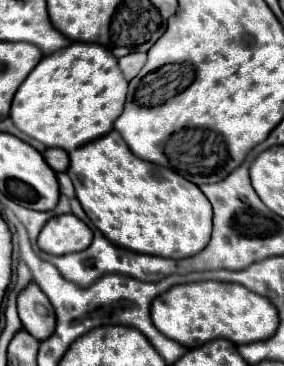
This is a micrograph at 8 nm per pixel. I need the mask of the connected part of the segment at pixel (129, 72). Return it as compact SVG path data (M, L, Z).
M128 54L126 58L120 58L118 62L122 66L122 72L124 72L126 80L132 80L142 70L142 66L146 62L146 54Z

